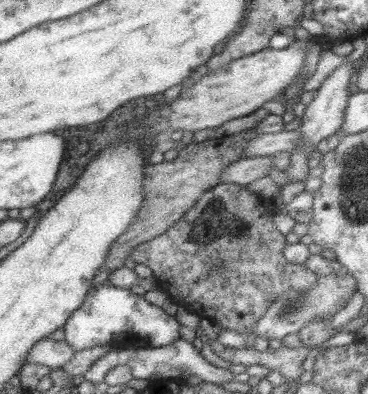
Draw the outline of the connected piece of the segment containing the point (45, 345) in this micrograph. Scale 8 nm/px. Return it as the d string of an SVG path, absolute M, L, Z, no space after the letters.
M50 336L31 349L27 363L45 365L51 369L63 368L76 353L66 340L57 341Z

